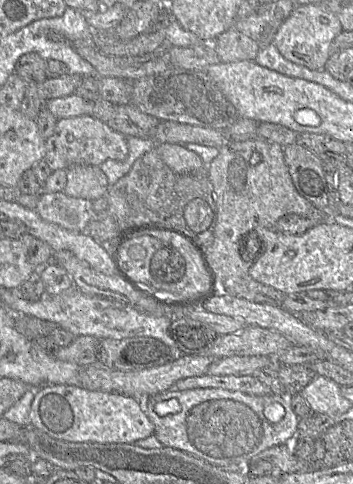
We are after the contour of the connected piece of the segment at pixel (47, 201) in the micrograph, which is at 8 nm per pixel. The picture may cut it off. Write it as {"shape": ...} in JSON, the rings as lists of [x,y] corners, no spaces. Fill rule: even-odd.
{"shape":[[[42,191],[35,211],[45,221],[76,233],[85,233],[96,213],[91,200],[71,197],[63,191]]]}

